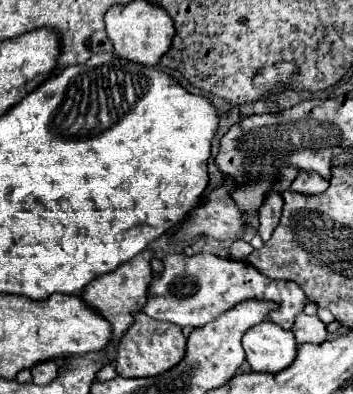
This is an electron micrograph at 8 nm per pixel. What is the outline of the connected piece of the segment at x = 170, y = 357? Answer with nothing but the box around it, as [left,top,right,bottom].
[115,312,187,378]

